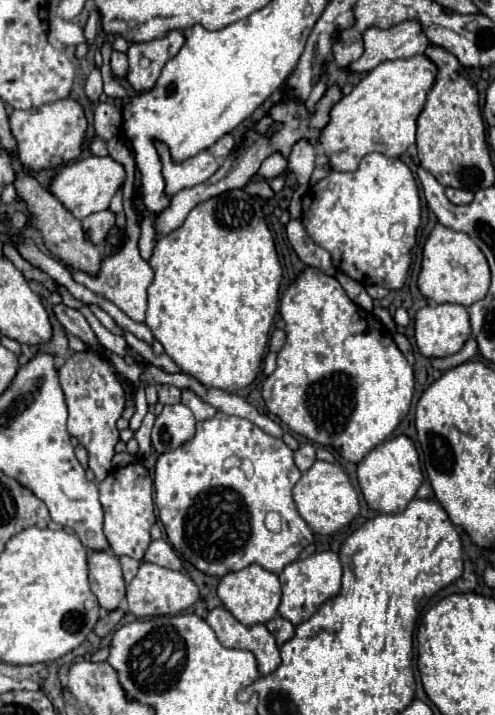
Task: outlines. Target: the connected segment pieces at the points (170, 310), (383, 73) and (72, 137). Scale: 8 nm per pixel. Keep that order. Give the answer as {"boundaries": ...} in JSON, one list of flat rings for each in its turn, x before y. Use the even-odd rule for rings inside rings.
{"boundaries":[[[235,189,235,191,227,191,227,193,221,193,213,199,207,199,203,203,199,203,197,207,191,209,191,213,187,215,185,223,171,231,169,235,161,237,153,249,153,257,149,259,149,265,155,273,155,279,153,283,149,285,147,293,149,293,149,305,147,305,147,327,153,331,155,339,163,345,165,353,189,375,193,375,197,381,201,381,203,385,209,385,209,387,217,387,217,389,223,389,223,391,237,391,237,389,243,389,247,387,259,367,261,367,261,359,263,359,268,339,270,335,270,329,273,325,273,317,278,311,279,305,279,283,281,283,281,265,279,265,279,259,277,259,277,251,275,245,273,245,273,239,271,239,271,233,269,233,269,227,265,223,265,217,263,217,263,211,261,211,261,205,255,197,251,197,249,193,245,193,243,189]],[[427,55,383,61,369,71,355,89,331,109,331,121,321,133,319,147,323,147,329,157,329,167,335,171,355,171,361,157,373,151,387,157,403,155,409,145,415,143,417,117,425,107,427,93,435,85,437,71]],[[70,97,27,111,15,109,11,115,11,131,19,145,19,159,23,167,29,171,55,167,59,163,75,159,81,153,85,129,87,129,87,119,83,109]]]}

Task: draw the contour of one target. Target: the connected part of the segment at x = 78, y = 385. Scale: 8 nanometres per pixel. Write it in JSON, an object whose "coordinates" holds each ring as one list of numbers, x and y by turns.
{"coordinates":[[91,351,75,353,59,369,59,379,61,379,61,387,69,407,67,431,87,449,89,469,95,473,97,483,101,483,111,471,115,445,121,441,117,419,123,415,125,401,127,401,125,389,117,377,117,369,109,361,103,363,99,355,91,355]]}

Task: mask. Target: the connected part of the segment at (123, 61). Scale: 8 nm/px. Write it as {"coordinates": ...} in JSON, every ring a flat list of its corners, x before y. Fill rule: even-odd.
{"coordinates":[[113,51,111,55,111,69,117,79,125,79,127,75,127,55,121,51]]}

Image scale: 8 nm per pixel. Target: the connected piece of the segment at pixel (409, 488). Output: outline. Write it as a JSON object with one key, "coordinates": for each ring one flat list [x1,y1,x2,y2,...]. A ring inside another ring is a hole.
{"coordinates":[[405,435,393,437,377,445,357,467,357,479,367,505,379,513,403,513,407,503,415,497,423,475,419,467,419,455,413,441]]}

